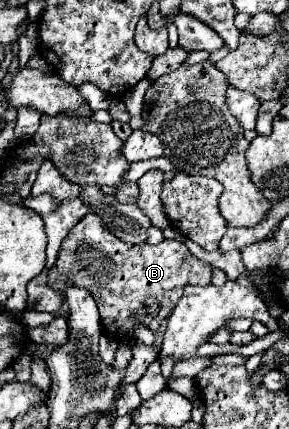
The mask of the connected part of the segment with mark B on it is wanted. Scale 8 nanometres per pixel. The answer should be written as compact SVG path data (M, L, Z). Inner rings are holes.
M96 214L84 216L76 228L62 240L58 260L50 268L50 288L66 292L70 286L80 286L92 292L104 332L126 340L134 338L134 322L140 322L152 332L158 332L162 320L166 320L182 296L184 286L208 286L212 284L214 266L198 260L190 250L178 240L164 240L156 246L152 244L126 244L110 234ZM146 296L156 296L160 300L160 314L150 318L142 300Z

